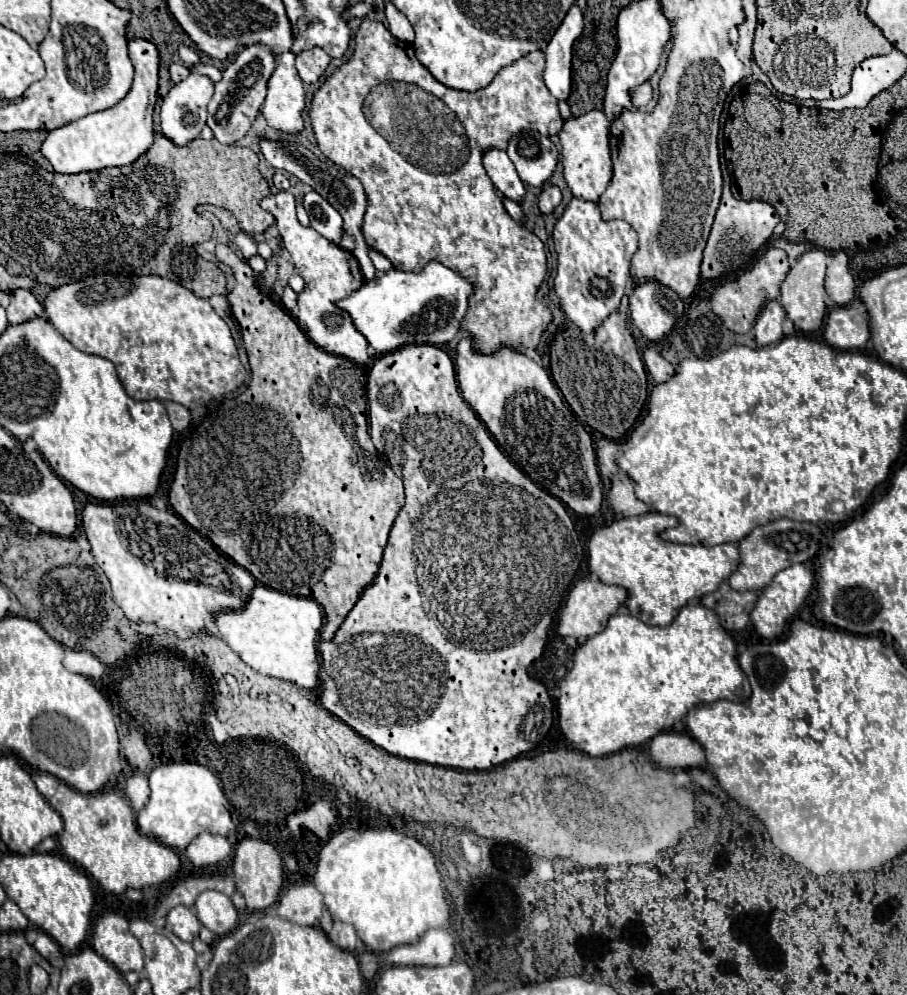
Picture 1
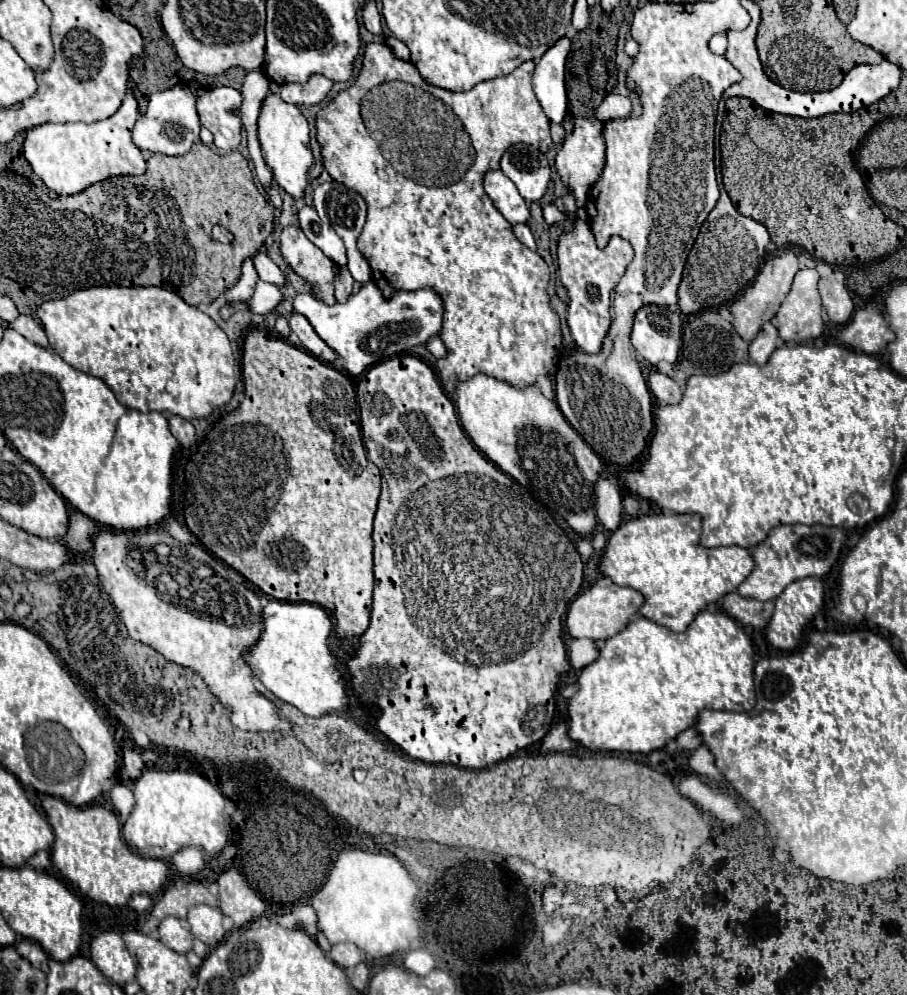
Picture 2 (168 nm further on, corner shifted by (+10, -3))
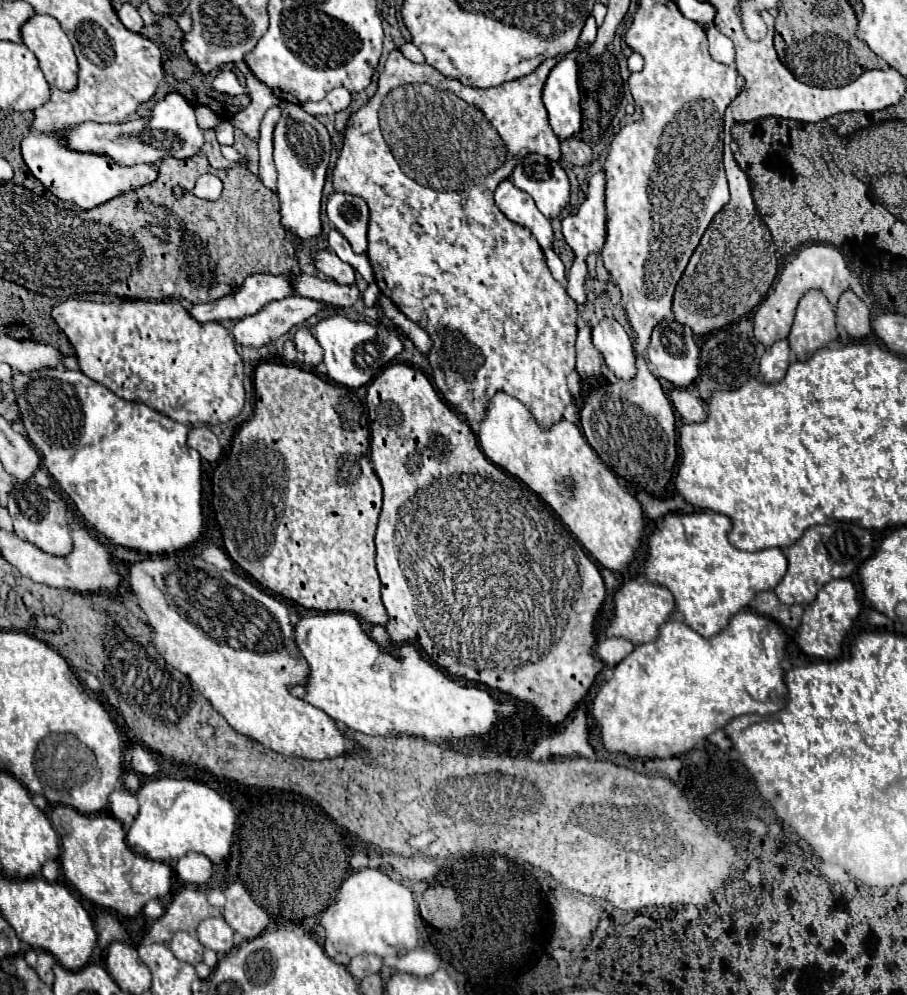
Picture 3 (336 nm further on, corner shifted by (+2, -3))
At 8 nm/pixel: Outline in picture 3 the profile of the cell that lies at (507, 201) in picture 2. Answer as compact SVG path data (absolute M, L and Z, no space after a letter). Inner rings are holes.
M504 179L496 191L494 191L494 201L496 207L514 223L528 227L532 231L532 235L538 239L542 249L550 249L552 241L554 241L554 231L550 221L538 211L534 199L520 191L518 187L514 187L508 179Z

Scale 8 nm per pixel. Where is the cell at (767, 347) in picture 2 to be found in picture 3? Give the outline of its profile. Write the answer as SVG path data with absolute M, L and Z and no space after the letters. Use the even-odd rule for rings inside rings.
M782 339L766 349L762 361L760 361L760 375L764 383L778 383L784 379L790 365L790 347L788 341Z

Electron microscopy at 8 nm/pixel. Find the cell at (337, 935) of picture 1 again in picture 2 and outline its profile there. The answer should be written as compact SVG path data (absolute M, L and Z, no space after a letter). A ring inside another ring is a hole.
M336 943L336 945L332 945L328 957L340 967L354 967L356 963L362 961L362 953L358 951L358 947L354 943Z

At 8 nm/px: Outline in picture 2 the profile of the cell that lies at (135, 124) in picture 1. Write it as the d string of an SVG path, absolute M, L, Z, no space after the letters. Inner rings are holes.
M128 83L128 93L120 109L102 121L94 123L44 123L26 131L24 141L24 157L32 165L34 173L46 183L48 189L56 191L58 195L72 195L84 191L88 185L104 181L112 175L142 175L146 171L146 161L142 151L132 143L132 127L138 119L138 101L134 97L134 83Z

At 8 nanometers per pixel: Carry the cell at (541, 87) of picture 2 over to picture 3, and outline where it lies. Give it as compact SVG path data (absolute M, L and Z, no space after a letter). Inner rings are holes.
M572 57L560 61L550 71L544 85L544 105L558 139L570 139L580 133L580 87L576 61Z

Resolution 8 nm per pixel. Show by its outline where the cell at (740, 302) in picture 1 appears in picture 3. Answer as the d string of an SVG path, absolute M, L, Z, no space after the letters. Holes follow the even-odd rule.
M818 243L804 245L798 251L798 255L794 257L794 261L790 261L784 267L784 271L780 273L780 277L774 281L774 285L768 291L768 297L764 297L764 301L758 305L758 309L754 313L754 337L760 343L764 343L766 347L770 347L772 343L776 343L780 339L788 339L800 297L810 289L820 289L828 297L830 305L836 305L840 295L844 291L852 289L852 285L850 285L852 275L854 275L852 269L848 269L844 255L836 247L818 245Z

